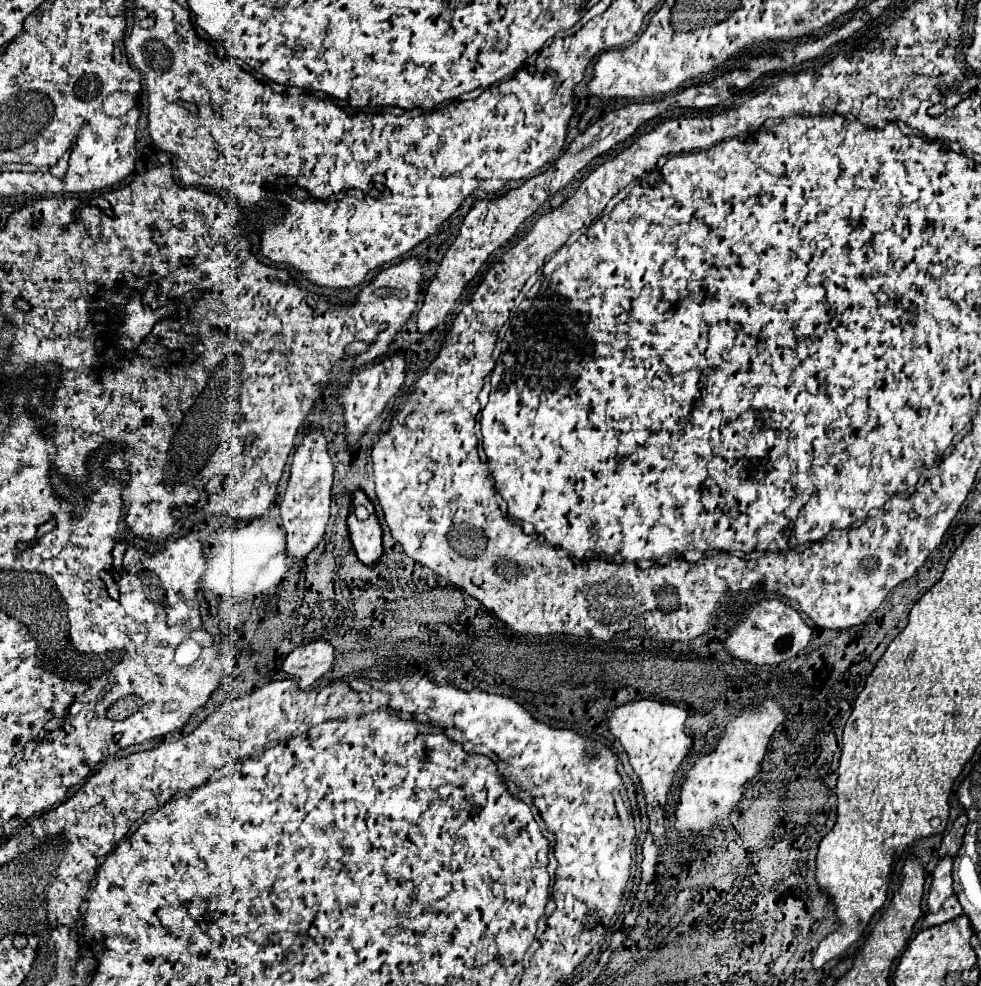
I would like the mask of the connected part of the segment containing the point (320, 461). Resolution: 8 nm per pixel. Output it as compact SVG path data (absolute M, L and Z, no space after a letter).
M321 428L305 434L301 444L293 454L289 484L281 502L281 518L287 530L287 552L289 556L301 560L305 558L317 542L321 542L330 520L330 503L334 481L334 465L328 454L327 440Z

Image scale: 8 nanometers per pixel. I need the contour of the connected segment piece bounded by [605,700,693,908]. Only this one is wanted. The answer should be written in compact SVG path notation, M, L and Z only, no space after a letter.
M635 700L635 702L621 704L613 710L607 710L605 718L609 724L609 732L613 732L613 736L617 740L621 740L621 744L629 756L629 764L641 780L641 790L643 790L645 802L647 802L647 818L651 822L647 838L642 844L643 862L641 862L641 886L639 886L637 904L635 904L635 908L637 908L639 902L643 900L647 882L655 874L657 850L665 840L663 808L667 804L667 792L671 786L671 778L675 776L675 770L681 766L681 762L687 758L689 748L693 746L693 740L683 732L687 712L673 704L663 704L663 702L655 702L655 700L639 700L639 702Z

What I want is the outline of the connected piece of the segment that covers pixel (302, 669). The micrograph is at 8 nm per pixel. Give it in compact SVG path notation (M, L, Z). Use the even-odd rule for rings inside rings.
M309 642L289 652L281 668L299 682L301 690L307 690L319 680L333 664L333 646L329 642Z

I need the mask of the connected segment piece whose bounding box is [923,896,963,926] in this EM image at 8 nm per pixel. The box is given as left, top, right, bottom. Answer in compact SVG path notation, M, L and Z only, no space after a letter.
M951 896L951 898L947 898L947 900L943 902L943 906L941 906L939 912L927 914L927 916L923 918L923 922L925 922L927 926L937 926L937 924L943 924L943 922L955 920L955 918L961 916L961 914L963 914L963 908L961 908L959 900L957 900L955 896Z

